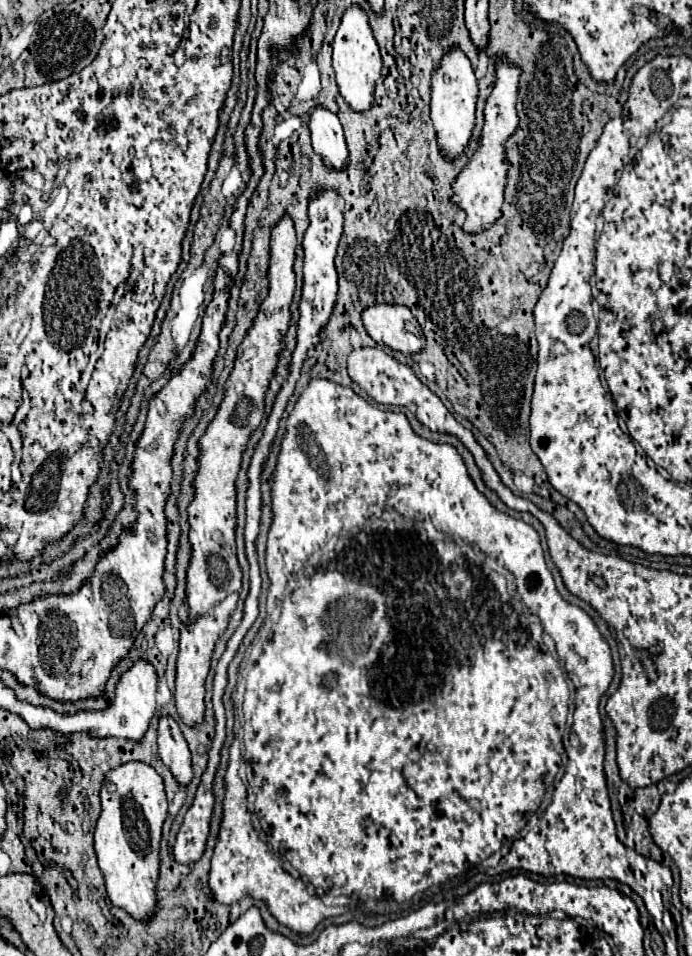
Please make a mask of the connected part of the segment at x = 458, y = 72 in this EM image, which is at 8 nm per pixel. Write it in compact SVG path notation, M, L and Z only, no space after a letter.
M451 45L439 67L433 71L431 81L431 119L437 131L437 143L449 157L457 157L465 151L473 125L475 125L475 101L477 101L477 79L471 69L471 61L457 47Z

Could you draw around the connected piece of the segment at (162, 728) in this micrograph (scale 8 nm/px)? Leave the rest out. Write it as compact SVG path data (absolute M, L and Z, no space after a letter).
M161 717L157 729L157 743L159 743L159 757L171 769L175 779L181 785L187 785L193 777L191 771L191 755L187 741L173 717Z

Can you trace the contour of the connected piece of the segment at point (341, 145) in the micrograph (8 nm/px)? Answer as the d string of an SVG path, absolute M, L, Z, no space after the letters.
M317 105L309 111L309 129L313 149L323 157L325 165L333 169L343 169L347 165L347 145L337 115Z

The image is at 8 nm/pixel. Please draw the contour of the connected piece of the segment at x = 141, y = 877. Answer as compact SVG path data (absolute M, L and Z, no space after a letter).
M129 761L107 773L107 783L101 787L101 815L95 825L95 853L111 903L139 921L147 921L155 909L159 841L165 817L167 799L163 779L151 765Z

